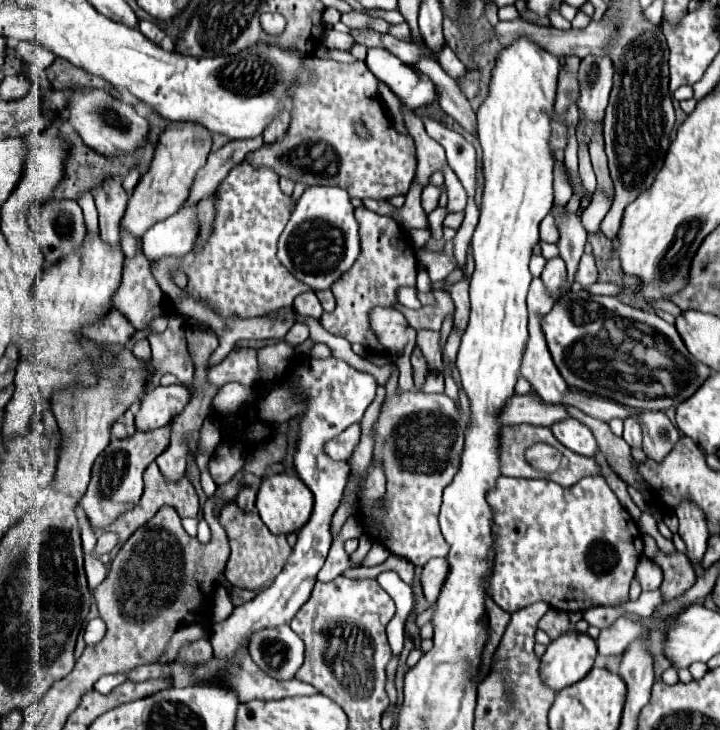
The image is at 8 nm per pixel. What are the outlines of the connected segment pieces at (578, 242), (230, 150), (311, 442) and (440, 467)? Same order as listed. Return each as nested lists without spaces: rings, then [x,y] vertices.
[[[567,204],[555,206],[553,208],[553,218],[555,218],[559,234],[561,234],[557,246],[561,250],[561,258],[567,264],[569,282],[573,284],[577,264],[579,264],[579,260],[583,256],[583,248],[585,248],[585,242],[587,242],[587,232],[585,232],[585,228],[581,224],[581,218],[575,212],[565,212],[565,208],[567,208]]]
[[[257,136],[253,140],[233,140],[223,148],[219,148],[217,152],[211,152],[207,164],[197,172],[183,208],[211,196],[211,192],[217,188],[221,178],[227,176],[229,170],[237,166],[249,152],[255,152],[261,146],[263,146],[263,138]]]
[[[309,356],[299,358],[289,370],[289,380],[293,390],[301,390],[303,394],[307,394],[307,412],[301,422],[295,468],[299,472],[299,478],[311,488],[314,496],[313,511],[307,524],[297,532],[297,544],[293,546],[293,552],[277,580],[269,588],[261,590],[251,602],[235,608],[227,620],[213,624],[209,642],[213,647],[213,656],[219,660],[233,660],[241,646],[249,646],[253,632],[289,624],[297,610],[307,602],[317,582],[317,572],[323,568],[323,562],[327,558],[333,540],[331,518],[343,498],[343,490],[349,478],[349,464],[333,462],[323,448],[347,426],[361,422],[363,412],[373,402],[377,390],[377,382],[371,374],[359,372],[333,356],[325,360],[315,360]]]
[[[393,376],[387,382],[387,398],[381,408],[381,416],[375,424],[375,452],[373,458],[381,460],[385,476],[387,476],[387,510],[381,510],[381,504],[375,504],[373,516],[377,518],[377,532],[375,540],[383,542],[391,554],[397,554],[415,566],[423,566],[427,560],[435,556],[447,556],[449,544],[445,544],[445,538],[439,530],[439,506],[441,506],[441,494],[447,484],[451,484],[453,476],[459,470],[461,464],[461,452],[465,444],[465,430],[467,424],[455,404],[447,394],[423,394],[423,392],[397,392],[397,376]]]

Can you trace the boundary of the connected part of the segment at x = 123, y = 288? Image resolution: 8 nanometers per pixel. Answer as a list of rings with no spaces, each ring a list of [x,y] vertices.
[[[139,250],[135,258],[125,258],[113,304],[127,316],[135,330],[145,328],[155,316],[163,314],[163,294],[151,276],[143,250]]]

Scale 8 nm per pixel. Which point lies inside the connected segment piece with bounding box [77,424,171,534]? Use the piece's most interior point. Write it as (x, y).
(116, 485)

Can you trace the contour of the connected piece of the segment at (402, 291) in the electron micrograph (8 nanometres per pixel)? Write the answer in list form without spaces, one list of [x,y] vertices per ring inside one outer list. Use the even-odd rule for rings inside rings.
[[[405,286],[405,288],[397,288],[397,300],[407,306],[407,308],[421,308],[421,302],[417,298],[417,288],[411,288],[411,286]]]

